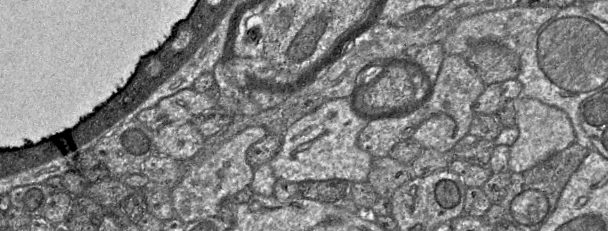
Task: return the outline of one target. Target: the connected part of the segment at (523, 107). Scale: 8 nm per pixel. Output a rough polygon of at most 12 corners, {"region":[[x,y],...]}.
{"region":[[523,95],[509,171],[527,171],[576,141],[564,111]]}

